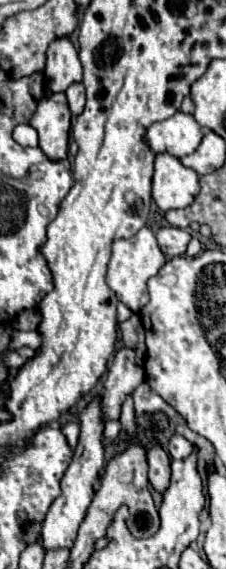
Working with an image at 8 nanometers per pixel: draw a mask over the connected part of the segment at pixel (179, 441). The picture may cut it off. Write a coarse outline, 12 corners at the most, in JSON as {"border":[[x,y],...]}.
{"border":[[180,434],[170,438],[170,456],[180,460],[192,454],[192,444]]}

